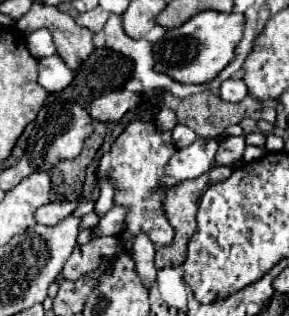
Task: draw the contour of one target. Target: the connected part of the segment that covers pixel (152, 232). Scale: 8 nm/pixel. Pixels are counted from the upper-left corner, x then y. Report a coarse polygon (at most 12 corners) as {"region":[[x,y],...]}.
{"region":[[133,120],[99,160],[97,176],[127,208],[119,248],[147,234],[169,246],[175,230],[159,182],[171,132]]}

